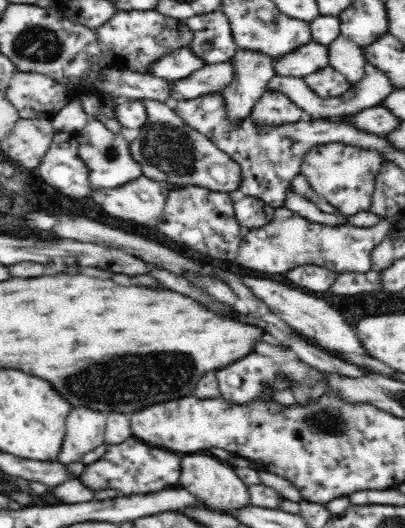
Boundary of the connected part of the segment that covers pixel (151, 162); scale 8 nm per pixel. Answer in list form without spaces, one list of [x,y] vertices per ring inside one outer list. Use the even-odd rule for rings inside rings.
[[[150,99],[142,103],[148,112],[148,121],[141,128],[141,136],[130,142],[130,152],[142,164],[144,177],[166,185],[200,186],[220,193],[230,193],[240,187],[240,164],[232,156],[207,135],[186,125],[169,103]]]

